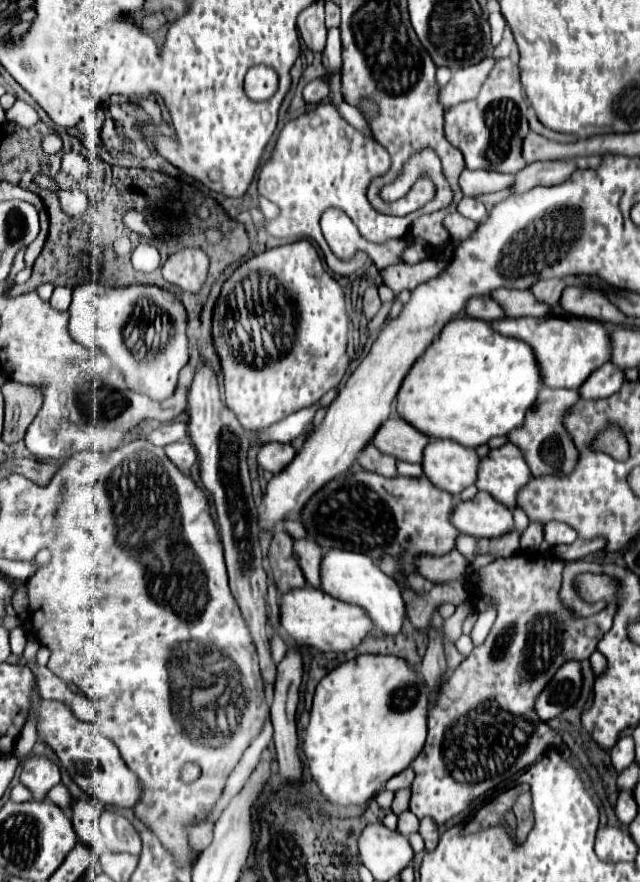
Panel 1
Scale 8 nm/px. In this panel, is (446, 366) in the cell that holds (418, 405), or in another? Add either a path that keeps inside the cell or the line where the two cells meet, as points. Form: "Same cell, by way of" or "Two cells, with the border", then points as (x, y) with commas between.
Same cell, by way of (439, 387)

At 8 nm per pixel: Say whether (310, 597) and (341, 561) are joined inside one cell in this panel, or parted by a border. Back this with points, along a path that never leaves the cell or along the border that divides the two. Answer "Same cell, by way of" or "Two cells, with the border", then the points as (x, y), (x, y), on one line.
Two cells, with the border (320, 588), (329, 596), (333, 596), (333, 598), (341, 600), (341, 602), (356, 604), (367, 610), (375, 629)

